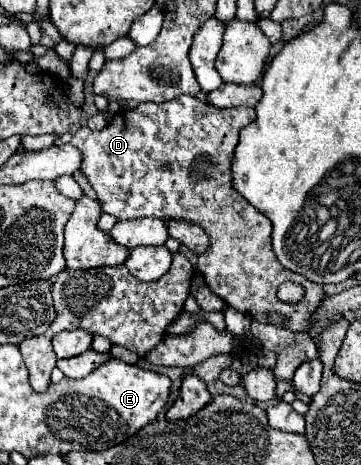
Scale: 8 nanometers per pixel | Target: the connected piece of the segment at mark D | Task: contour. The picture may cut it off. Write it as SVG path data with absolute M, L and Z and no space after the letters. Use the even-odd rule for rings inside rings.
M180 96L164 104L146 102L134 110L122 110L102 132L92 132L88 126L82 126L72 136L72 144L82 152L80 172L86 176L88 184L98 194L102 212L114 214L118 220L152 216L160 220L182 218L200 224L210 238L208 252L198 258L198 272L202 272L208 288L228 306L252 316L252 320L270 324L268 316L280 314L284 316L282 328L290 332L302 332L304 328L308 328L308 316L324 298L324 286L286 270L278 262L272 250L272 222L264 218L262 212L256 212L256 208L252 208L252 204L248 204L248 200L244 200L244 196L238 196L236 188L232 188L232 156L238 144L238 134L254 118L256 112L248 106L220 110L208 102L200 102L198 98ZM282 282L302 284L306 290L302 302L280 302L276 298L276 288Z

